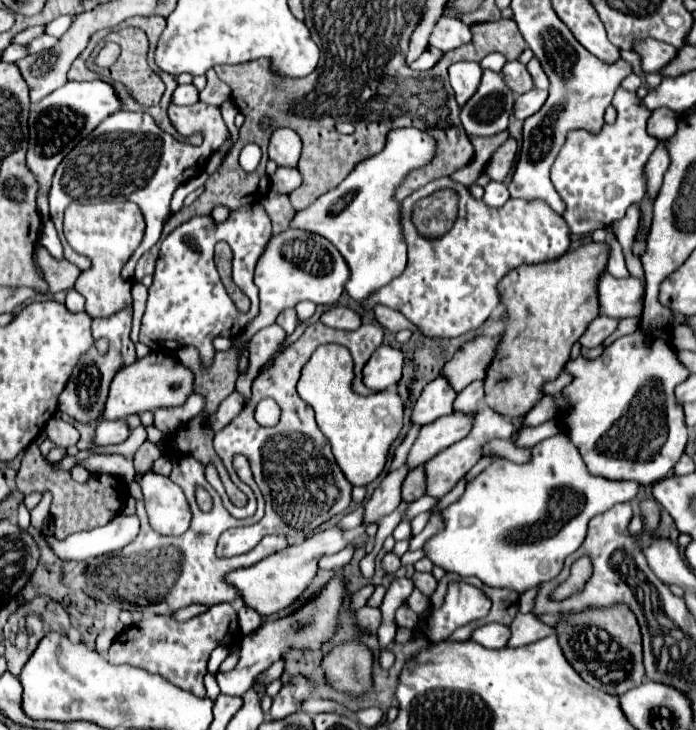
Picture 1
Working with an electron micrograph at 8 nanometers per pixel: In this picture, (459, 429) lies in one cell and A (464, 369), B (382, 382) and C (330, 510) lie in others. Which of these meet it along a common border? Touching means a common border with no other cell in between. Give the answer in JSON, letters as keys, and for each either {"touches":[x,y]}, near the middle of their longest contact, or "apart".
{"A":"apart","B":"apart","C":"apart"}

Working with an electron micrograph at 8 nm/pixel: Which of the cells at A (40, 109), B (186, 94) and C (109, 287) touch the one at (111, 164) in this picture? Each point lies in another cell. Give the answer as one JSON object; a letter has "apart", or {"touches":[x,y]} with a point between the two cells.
{"A":{"touches":[68,153]},"B":{"touches":[185,104]},"C":{"touches":[110,200]}}

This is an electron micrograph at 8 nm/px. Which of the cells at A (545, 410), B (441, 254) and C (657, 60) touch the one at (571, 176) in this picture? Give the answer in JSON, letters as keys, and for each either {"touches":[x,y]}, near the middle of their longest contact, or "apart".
{"A":"apart","B":{"touches":[566,224]},"C":"apart"}

